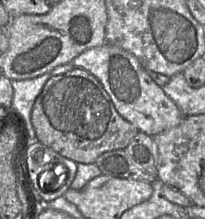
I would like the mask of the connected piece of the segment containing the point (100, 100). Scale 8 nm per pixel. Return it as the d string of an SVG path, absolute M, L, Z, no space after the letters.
M76 67L52 76L37 96L31 111L36 139L76 163L94 163L104 152L125 149L139 130L116 111L100 81Z

